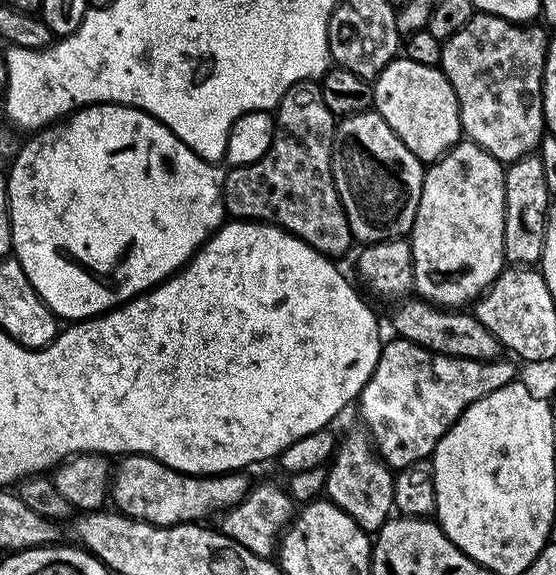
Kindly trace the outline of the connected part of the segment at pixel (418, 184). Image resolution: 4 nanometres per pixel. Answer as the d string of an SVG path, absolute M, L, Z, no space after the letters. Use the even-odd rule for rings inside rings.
M375 109L345 115L337 122L336 132L332 135L334 185L346 209L352 237L357 244L385 243L391 239L405 238L411 232L418 213L418 201L422 197L425 170L425 164L414 157L406 145L402 145L398 133L394 133L394 129L382 121Z

